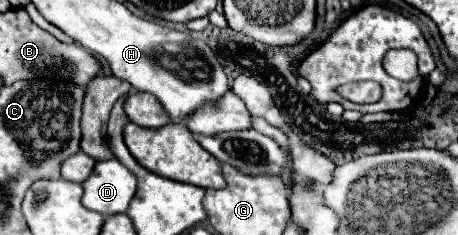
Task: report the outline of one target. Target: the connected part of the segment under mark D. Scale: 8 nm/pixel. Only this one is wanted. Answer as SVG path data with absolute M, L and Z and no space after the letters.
M98 161L90 177L82 183L82 205L104 217L126 213L136 193L136 177L118 161Z

